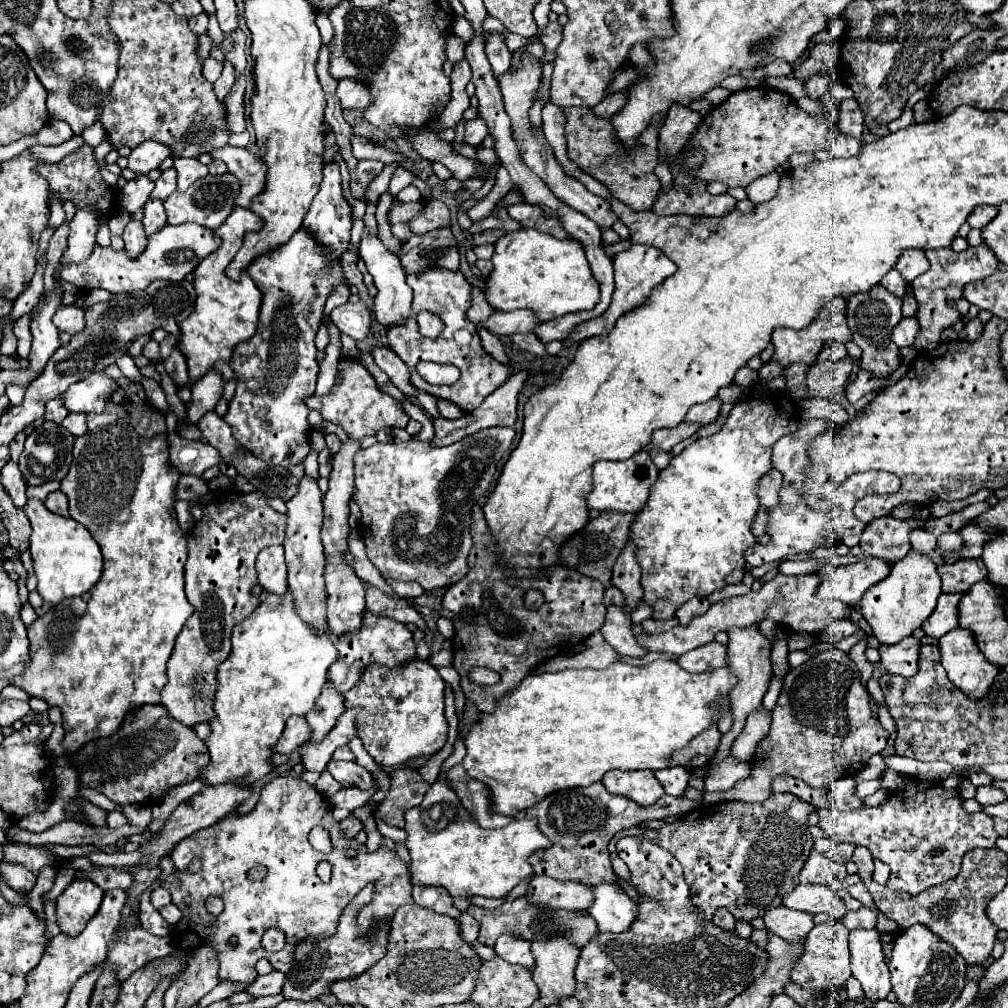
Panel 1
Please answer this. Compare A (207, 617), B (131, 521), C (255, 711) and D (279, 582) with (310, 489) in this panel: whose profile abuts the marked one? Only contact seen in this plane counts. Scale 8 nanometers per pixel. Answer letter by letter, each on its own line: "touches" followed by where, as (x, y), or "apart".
A: touches (285, 528)
B: apart
C: touches (300, 615)
D: touches (286, 565)

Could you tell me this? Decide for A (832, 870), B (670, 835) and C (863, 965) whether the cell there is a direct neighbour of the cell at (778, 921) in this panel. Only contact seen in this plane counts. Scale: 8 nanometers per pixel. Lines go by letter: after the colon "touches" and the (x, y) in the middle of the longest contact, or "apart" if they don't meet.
A: apart
B: touches (771, 908)
C: apart

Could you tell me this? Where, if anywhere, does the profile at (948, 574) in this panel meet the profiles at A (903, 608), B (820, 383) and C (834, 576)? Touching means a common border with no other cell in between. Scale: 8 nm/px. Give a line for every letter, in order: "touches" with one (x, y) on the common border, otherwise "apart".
A: touches (940, 578)
B: apart
C: apart

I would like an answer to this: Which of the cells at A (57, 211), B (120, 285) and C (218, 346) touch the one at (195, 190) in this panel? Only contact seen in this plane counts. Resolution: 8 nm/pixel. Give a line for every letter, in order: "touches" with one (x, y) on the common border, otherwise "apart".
A: apart
B: touches (192, 222)
C: touches (225, 218)

